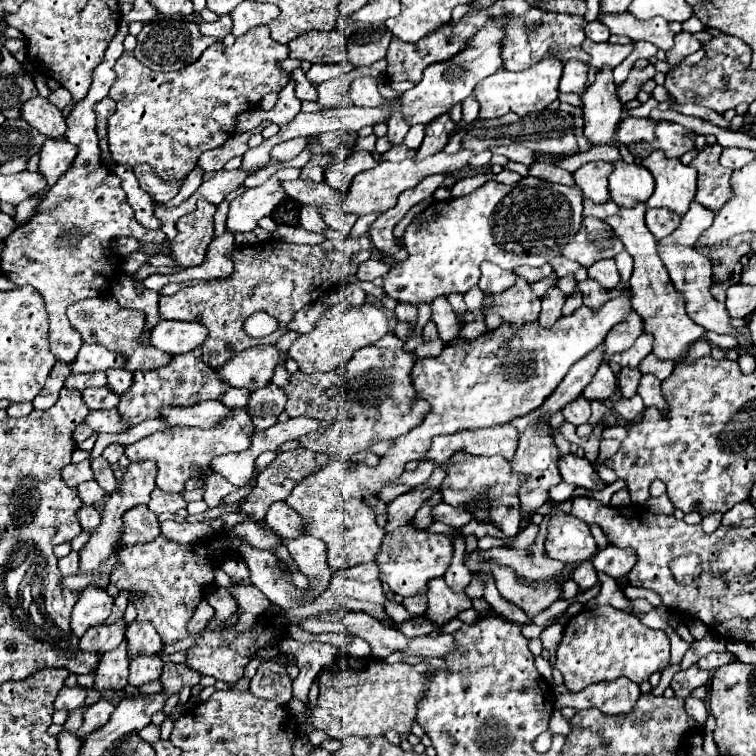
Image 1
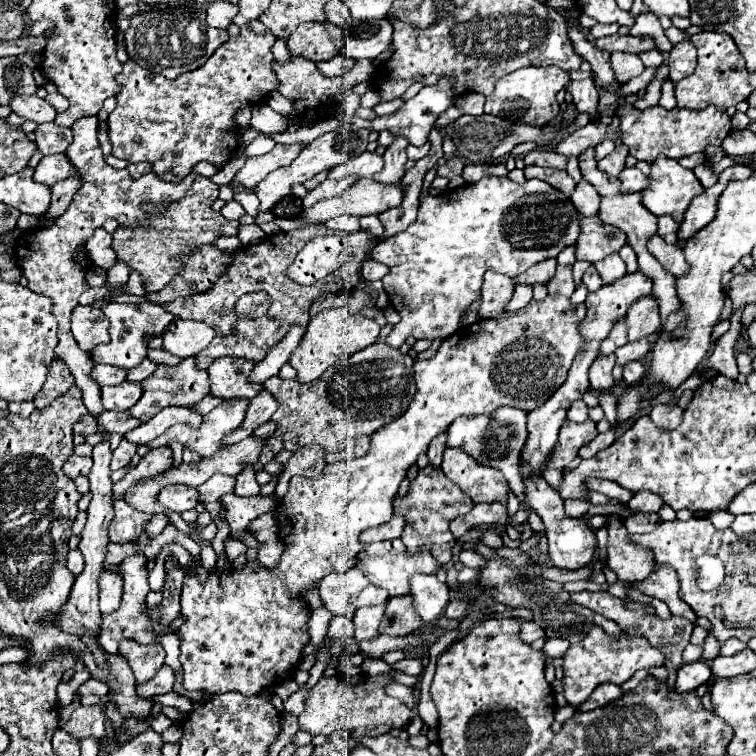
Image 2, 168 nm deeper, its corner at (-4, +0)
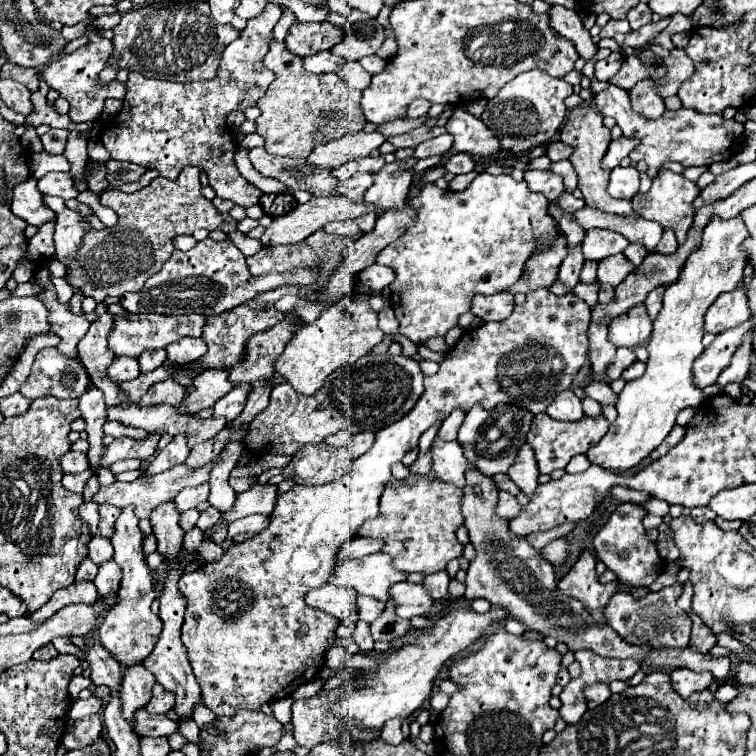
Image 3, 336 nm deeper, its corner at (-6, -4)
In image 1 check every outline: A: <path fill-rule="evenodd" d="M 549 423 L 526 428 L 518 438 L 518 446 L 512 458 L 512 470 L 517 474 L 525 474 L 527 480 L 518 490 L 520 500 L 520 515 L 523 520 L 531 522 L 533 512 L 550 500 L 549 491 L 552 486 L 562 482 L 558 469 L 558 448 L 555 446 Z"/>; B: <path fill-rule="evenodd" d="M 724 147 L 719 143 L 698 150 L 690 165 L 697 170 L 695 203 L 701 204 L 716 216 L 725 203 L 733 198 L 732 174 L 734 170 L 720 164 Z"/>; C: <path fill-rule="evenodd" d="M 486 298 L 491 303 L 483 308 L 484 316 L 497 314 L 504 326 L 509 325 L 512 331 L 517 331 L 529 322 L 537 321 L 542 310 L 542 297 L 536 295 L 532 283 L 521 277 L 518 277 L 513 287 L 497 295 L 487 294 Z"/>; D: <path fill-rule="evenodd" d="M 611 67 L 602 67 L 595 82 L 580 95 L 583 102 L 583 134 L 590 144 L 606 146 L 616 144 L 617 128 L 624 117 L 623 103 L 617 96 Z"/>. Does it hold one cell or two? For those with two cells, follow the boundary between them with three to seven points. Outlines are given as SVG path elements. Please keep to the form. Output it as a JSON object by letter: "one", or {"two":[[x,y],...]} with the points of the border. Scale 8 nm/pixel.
{"A":"one","B":"one","C":"one","D":"one"}

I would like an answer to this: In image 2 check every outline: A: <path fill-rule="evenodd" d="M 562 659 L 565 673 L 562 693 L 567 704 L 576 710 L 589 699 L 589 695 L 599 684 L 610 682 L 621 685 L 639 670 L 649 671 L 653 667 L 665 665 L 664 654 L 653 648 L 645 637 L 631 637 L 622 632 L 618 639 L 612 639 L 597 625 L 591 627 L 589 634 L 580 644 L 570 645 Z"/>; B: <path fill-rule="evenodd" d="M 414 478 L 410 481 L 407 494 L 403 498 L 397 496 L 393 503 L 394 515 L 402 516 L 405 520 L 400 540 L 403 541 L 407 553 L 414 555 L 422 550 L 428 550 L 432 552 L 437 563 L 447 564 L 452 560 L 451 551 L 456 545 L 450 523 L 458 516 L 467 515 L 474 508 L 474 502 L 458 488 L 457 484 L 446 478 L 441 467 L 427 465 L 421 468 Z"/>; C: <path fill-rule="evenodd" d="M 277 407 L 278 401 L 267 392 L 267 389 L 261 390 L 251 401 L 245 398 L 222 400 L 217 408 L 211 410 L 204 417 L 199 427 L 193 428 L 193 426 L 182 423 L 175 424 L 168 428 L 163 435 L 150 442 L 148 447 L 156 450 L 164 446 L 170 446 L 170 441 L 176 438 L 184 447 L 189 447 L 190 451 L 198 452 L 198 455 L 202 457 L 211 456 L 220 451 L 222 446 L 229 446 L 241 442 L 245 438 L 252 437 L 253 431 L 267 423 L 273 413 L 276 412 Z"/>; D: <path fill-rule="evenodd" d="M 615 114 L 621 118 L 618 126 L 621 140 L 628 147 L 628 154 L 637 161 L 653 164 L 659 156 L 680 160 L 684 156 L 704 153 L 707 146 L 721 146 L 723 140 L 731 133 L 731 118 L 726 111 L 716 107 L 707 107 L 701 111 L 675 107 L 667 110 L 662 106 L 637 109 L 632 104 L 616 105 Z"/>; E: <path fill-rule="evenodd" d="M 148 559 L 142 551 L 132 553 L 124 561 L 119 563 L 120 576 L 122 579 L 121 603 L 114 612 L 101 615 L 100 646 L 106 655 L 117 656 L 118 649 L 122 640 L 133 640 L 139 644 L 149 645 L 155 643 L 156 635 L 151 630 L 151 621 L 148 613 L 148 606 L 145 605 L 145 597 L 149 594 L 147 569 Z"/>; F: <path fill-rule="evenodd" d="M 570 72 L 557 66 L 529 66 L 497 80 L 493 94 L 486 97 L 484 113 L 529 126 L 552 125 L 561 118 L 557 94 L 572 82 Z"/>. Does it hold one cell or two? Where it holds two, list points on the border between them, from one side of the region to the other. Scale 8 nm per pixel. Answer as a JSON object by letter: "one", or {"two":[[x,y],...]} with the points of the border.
{"A":"one","B":"one","C":{"two":[[250,401],[247,404],[240,424],[222,439],[223,445]]},"D":"one","E":"one","F":"one"}

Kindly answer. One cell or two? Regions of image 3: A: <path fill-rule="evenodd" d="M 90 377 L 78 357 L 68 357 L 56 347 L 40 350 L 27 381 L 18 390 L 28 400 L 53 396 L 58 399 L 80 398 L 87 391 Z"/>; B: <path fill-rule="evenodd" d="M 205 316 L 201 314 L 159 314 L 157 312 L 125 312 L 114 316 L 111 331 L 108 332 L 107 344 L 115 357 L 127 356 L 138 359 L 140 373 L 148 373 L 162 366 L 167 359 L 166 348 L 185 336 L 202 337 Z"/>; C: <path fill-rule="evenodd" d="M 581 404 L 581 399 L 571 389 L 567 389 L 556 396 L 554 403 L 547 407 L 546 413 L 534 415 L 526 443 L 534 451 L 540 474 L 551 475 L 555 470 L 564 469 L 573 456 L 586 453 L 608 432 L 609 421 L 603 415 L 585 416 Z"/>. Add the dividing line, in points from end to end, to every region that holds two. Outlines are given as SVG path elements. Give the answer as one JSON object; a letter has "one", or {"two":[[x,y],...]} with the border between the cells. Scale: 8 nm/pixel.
{"A":"one","B":{"two":[[163,349],[146,350],[138,359]]},"C":{"two":[[545,413],[554,419],[564,421],[581,419],[583,414]]}}

